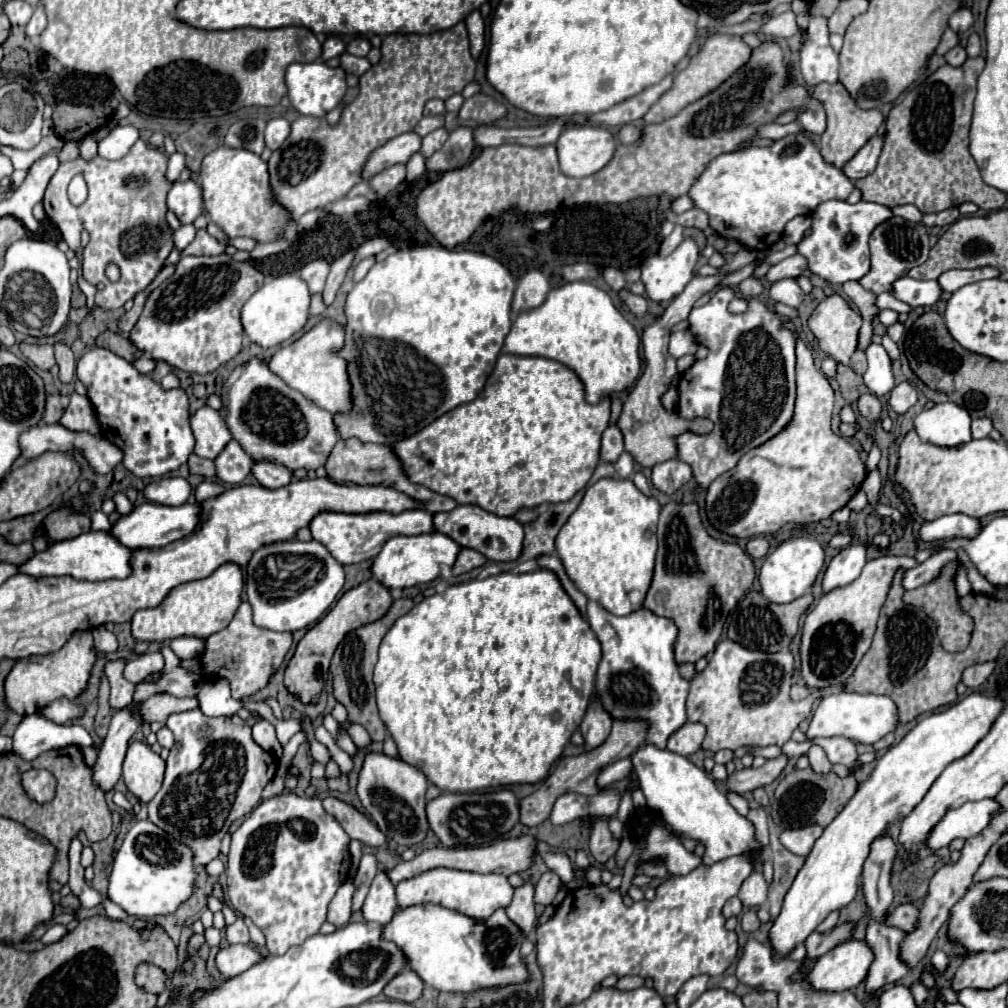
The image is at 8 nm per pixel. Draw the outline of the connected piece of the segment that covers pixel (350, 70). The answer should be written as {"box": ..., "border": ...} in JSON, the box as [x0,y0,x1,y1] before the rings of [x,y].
{"box":[340,52,370,76],"border":[[[344,52],[340,56],[340,66],[344,68],[346,74],[354,74],[354,76],[362,76],[368,68],[370,68],[370,62],[366,58],[358,58],[358,56],[352,56],[348,52]]]}

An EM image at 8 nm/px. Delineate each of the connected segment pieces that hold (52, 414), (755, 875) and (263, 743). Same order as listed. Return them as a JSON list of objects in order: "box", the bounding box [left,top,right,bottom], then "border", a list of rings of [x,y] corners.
[{"box":[42,396,68,424],"border":[[[48,396],[46,414],[44,414],[42,422],[44,424],[58,424],[66,408],[68,408],[68,396]]]},{"box":[738,872,768,908],"border":[[[752,872],[744,882],[742,882],[742,888],[738,892],[738,898],[742,900],[742,904],[746,908],[756,908],[756,906],[762,906],[766,902],[766,896],[768,896],[768,886],[764,882],[764,876],[762,872]]]},{"box":[252,720,282,756],"border":[[[258,720],[258,722],[252,726],[252,736],[254,736],[254,742],[256,742],[262,750],[266,750],[268,754],[282,756],[282,744],[278,742],[276,730],[274,730],[274,726],[272,726],[268,720]]]}]

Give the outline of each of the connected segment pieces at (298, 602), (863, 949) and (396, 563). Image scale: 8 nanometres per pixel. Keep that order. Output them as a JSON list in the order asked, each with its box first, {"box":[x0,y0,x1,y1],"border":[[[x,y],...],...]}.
[{"box":[246,540,344,632],"border":[[[288,540],[262,546],[246,568],[246,594],[254,610],[254,622],[260,628],[276,632],[296,632],[318,622],[342,586],[344,568],[316,540]]]},{"box":[804,940,874,992],"border":[[[848,940],[820,956],[804,982],[814,992],[842,992],[858,986],[874,960],[866,942]]]},{"box":[372,532,462,588],"border":[[[432,532],[432,534],[418,534],[418,536],[394,536],[390,538],[382,552],[376,556],[372,574],[376,580],[380,580],[388,588],[410,588],[416,584],[432,582],[440,576],[440,566],[454,566],[462,546],[454,542],[452,538]]]}]

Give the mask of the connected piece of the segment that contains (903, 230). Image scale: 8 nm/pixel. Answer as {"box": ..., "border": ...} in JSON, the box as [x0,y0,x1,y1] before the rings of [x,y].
{"box":[860,216,928,294],"border":[[[892,216],[886,222],[882,222],[880,226],[874,228],[872,236],[870,236],[870,252],[872,252],[872,268],[868,272],[868,276],[864,276],[860,280],[860,284],[874,292],[874,294],[882,294],[882,292],[892,292],[892,282],[896,278],[902,278],[908,274],[908,270],[912,270],[914,266],[920,266],[928,260],[928,232],[924,224],[916,224],[910,220],[904,220],[900,216]]]}

